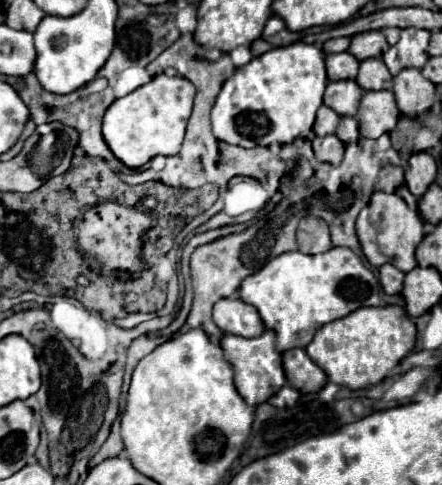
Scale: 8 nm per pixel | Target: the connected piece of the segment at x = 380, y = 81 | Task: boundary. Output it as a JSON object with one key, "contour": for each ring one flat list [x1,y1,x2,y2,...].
{"contour":[[381,58,363,60,355,80,359,82,359,86,365,92,369,92,369,90,391,90,393,88,393,82,391,82,393,76]]}

